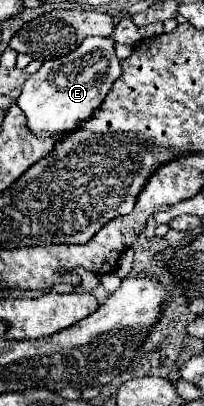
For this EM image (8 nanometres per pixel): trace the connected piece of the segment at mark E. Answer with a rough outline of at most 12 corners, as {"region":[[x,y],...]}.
{"region":[[111,36],[43,62],[17,104],[33,134],[93,114],[119,76]]}

